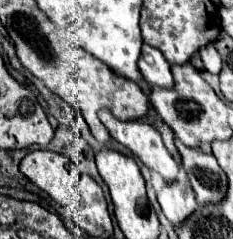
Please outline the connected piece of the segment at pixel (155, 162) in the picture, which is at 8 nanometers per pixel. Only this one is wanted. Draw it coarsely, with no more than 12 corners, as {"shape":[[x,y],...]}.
{"shape":[[98,112],[108,134],[166,182],[180,166],[160,132],[146,122],[122,122]]}

